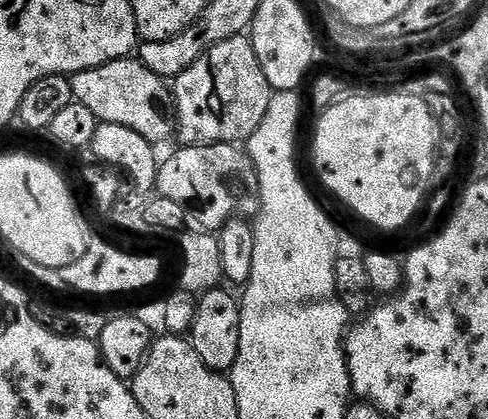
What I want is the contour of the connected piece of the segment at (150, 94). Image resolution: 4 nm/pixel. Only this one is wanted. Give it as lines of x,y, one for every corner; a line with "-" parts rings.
130,57
81,71
70,79
73,102
84,105
84,109
95,115
99,123
124,125
151,141
157,141
166,135
166,119
158,108
162,87
163,80
157,79
147,67

